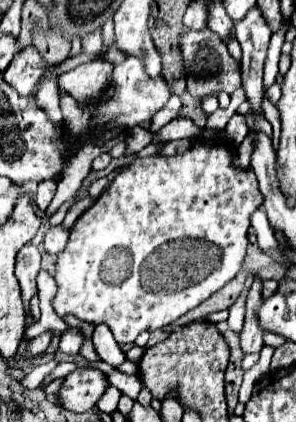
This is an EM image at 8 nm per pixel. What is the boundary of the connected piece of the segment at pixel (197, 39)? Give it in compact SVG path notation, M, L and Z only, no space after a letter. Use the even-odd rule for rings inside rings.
M203 28L199 32L187 30L181 38L181 52L187 68L187 88L195 98L203 98L207 94L217 94L217 92L233 94L233 90L241 86L237 60L233 60L233 56L227 50L227 44L209 28Z

